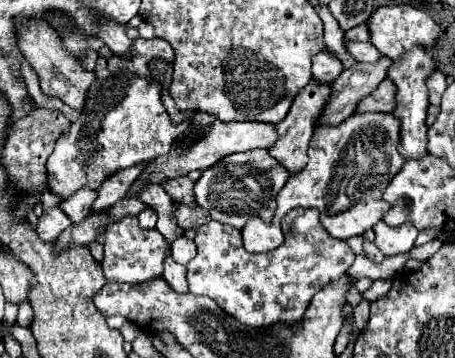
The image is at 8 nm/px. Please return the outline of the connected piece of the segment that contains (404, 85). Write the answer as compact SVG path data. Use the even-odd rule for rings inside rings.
M411 50L405 54L405 58L399 58L393 62L393 68L389 68L389 78L397 86L397 110L393 112L397 118L401 118L401 142L399 142L399 154L403 158L423 158L427 154L427 86L425 78L435 70L435 58L427 50Z

